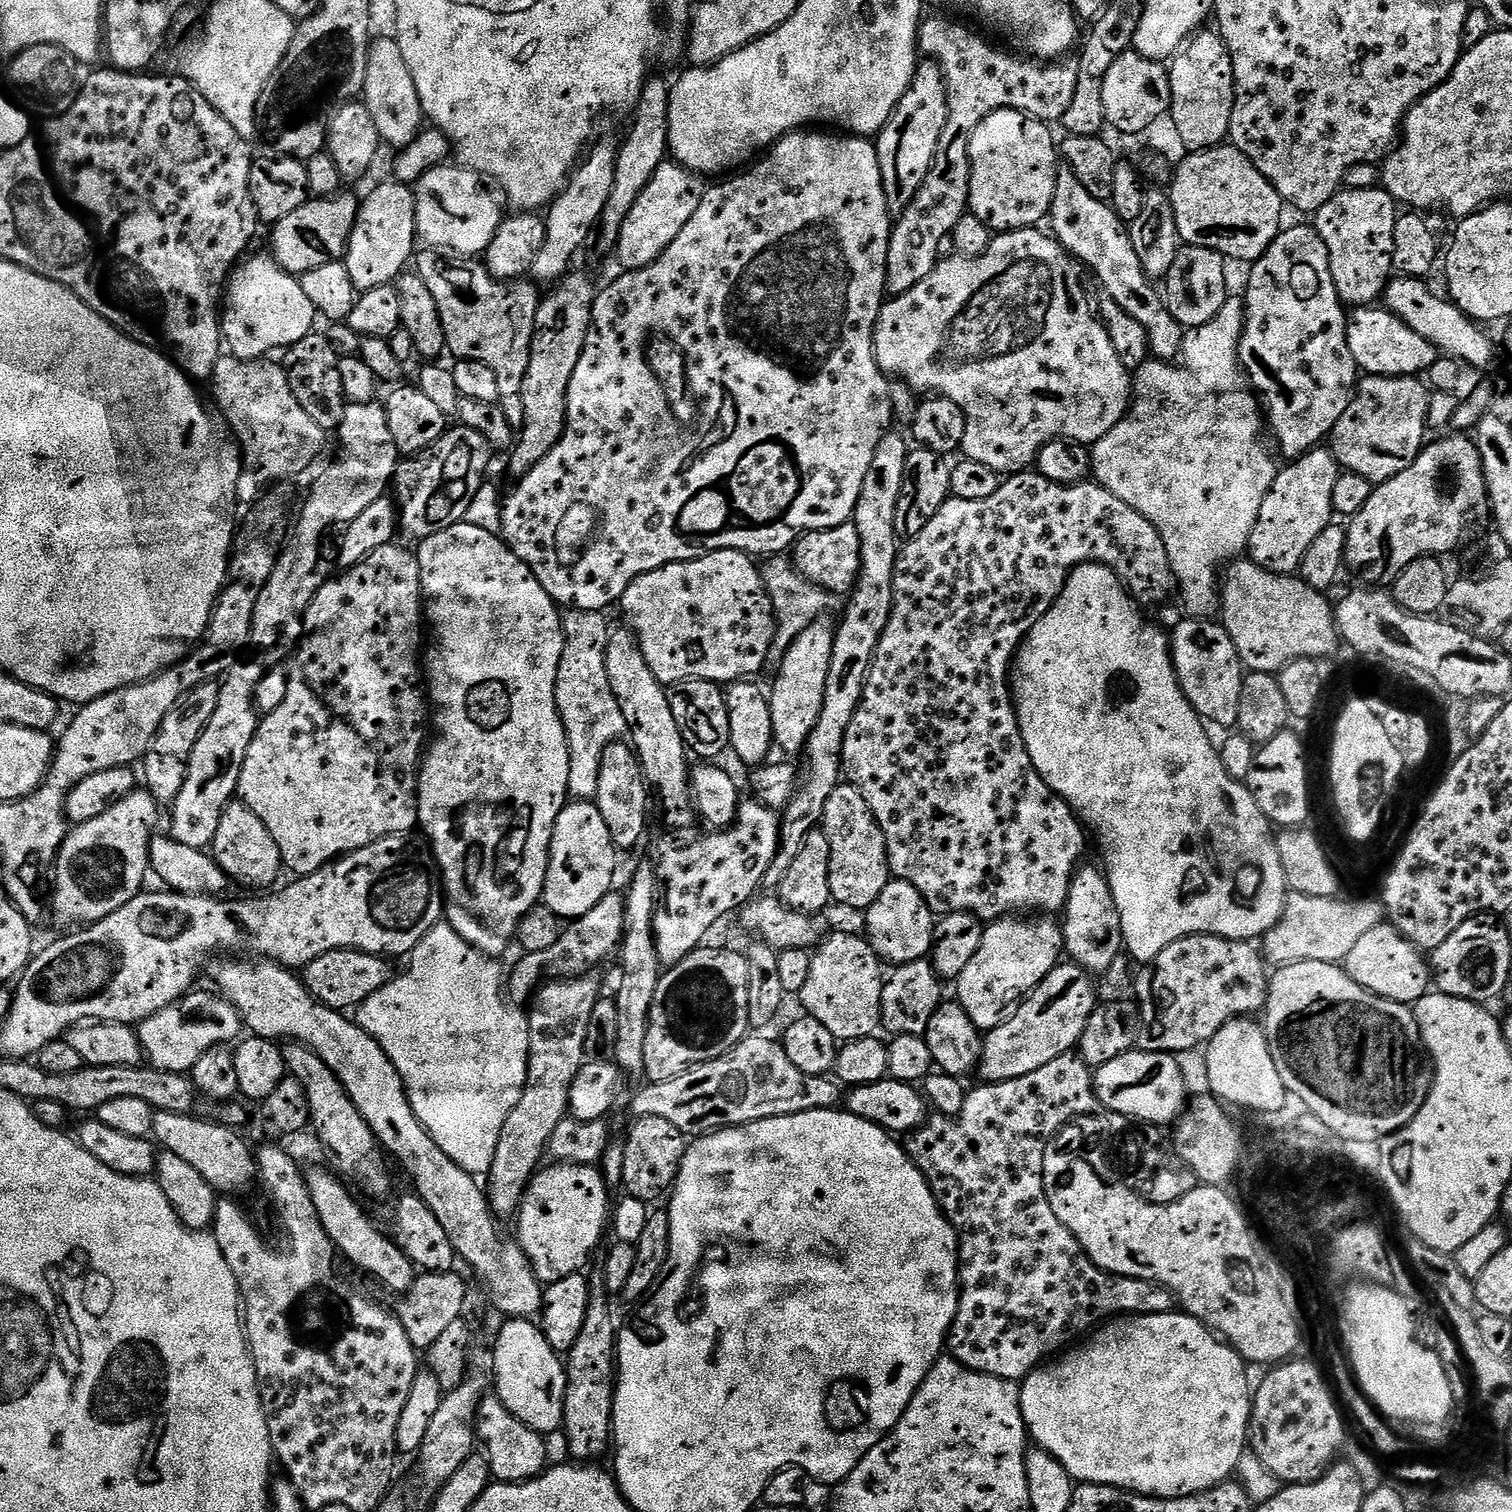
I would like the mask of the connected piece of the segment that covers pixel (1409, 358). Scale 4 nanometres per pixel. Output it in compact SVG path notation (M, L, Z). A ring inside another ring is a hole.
M1383 306L1352 308L1347 313L1346 342L1357 369L1364 376L1414 376L1427 373L1438 359L1437 349L1422 334L1414 334L1406 322Z

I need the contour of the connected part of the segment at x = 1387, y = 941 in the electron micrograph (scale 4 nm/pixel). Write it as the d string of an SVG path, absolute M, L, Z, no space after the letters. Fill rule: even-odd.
M1387 922L1367 931L1355 943L1354 950L1343 960L1342 967L1344 971L1350 974L1350 978L1354 978L1354 982L1358 982L1358 986L1370 990L1376 996L1381 996L1387 1000L1393 1000L1399 1004L1407 1004L1409 1006L1414 1006L1423 996L1427 996L1430 991L1430 985L1433 983L1430 964L1426 959L1425 953L1413 947L1412 943L1397 928L1392 927Z

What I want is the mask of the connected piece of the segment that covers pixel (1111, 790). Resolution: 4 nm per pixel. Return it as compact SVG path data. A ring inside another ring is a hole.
M1095 562L1079 564L1073 572L1068 573L1066 586L1062 594L1058 594L1054 606L1046 610L1046 614L1042 614L1042 618L1038 618L1038 622L1028 631L1028 636L1014 657L1014 667L1010 672L1016 717L1026 742L1026 750L1030 754L1030 762L1034 762L1034 770L1038 770L1046 786L1058 793L1090 832L1092 827L1093 834L1100 839L1100 852L1104 855L1102 868L1114 894L1114 906L1118 906L1118 918L1122 918L1124 946L1127 955L1132 955L1140 966L1151 964L1158 954L1162 954L1162 950L1166 950L1166 946L1170 946L1170 942L1178 942L1187 936L1221 936L1227 940L1259 941L1283 918L1284 904L1290 893L1282 862L1278 858L1273 825L1266 814L1262 814L1258 802L1254 802L1254 794L1248 789L1247 783L1235 780L1226 770L1219 747L1215 743L1212 745L1208 737L1209 729L1205 721L1200 719L1200 715L1182 694L1172 665L1169 633L1151 624L1143 614L1136 601L1129 596L1124 583L1117 578L1116 571Z

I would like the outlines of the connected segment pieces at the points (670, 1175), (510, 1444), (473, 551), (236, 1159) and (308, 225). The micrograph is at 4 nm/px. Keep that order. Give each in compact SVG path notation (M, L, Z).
M639 1117L636 1125L628 1132L628 1140L623 1141L624 1161L622 1162L623 1191L629 1196L645 1202L653 1202L667 1193L675 1185L684 1157L686 1137L666 1118Z
M494 1394L485 1395L480 1401L480 1408L476 1411L476 1439L482 1448L484 1444L483 1451L487 1455L493 1477L497 1481L523 1482L533 1480L549 1467L548 1448L544 1445L545 1437L539 1432L530 1430L530 1426L526 1426L518 1418L514 1418L514 1414L510 1414L510 1410L506 1410L503 1402Z
M461 522L419 541L416 557L420 563L420 590L424 601L426 624L430 629L430 643L422 656L422 676L426 681L426 696L434 705L434 728L436 737L431 737L422 756L420 775L416 786L418 796L418 824L428 837L432 855L442 873L442 887L446 897L446 921L470 946L493 958L503 957L508 943L513 943L518 921L531 908L541 903L544 883L548 873L550 842L558 814L569 803L568 779L570 778L570 750L567 732L559 710L556 708L555 683L558 682L559 659L563 652L562 612L555 600L542 590L542 582L521 560L513 554L495 531L487 532L476 524Z
M156 1112L152 1127L155 1143L161 1149L178 1154L178 1158L183 1158L190 1166L194 1166L194 1170L198 1170L198 1174L202 1174L202 1178L206 1178L206 1182L210 1182L210 1186L217 1194L236 1194L232 1192L246 1191L251 1184L254 1184L258 1176L253 1149L248 1149L247 1142L240 1137L241 1133L237 1129L228 1128L225 1124L213 1122L211 1119L209 1119L210 1121L196 1119L195 1115Z
M337 194L331 198L309 198L294 214L286 214L271 229L272 259L282 266L291 276L301 277L310 270L318 270L318 266L326 266L326 262L344 260L351 230L355 226L361 201L352 196Z

